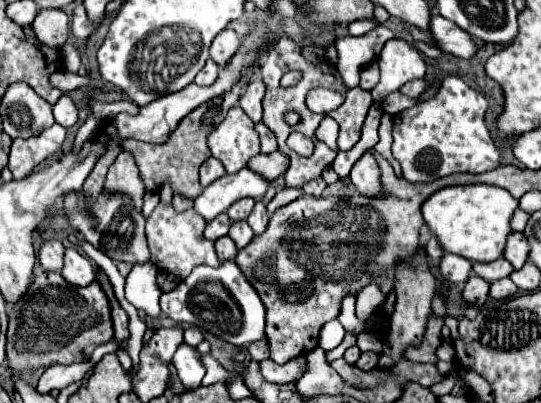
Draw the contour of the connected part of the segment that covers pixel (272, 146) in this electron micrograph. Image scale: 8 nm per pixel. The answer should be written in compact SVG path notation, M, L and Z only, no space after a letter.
M256 123L256 131L260 133L260 143L262 143L262 151L264 153L270 153L270 151L276 151L278 149L278 143L276 143L274 133L264 123Z

